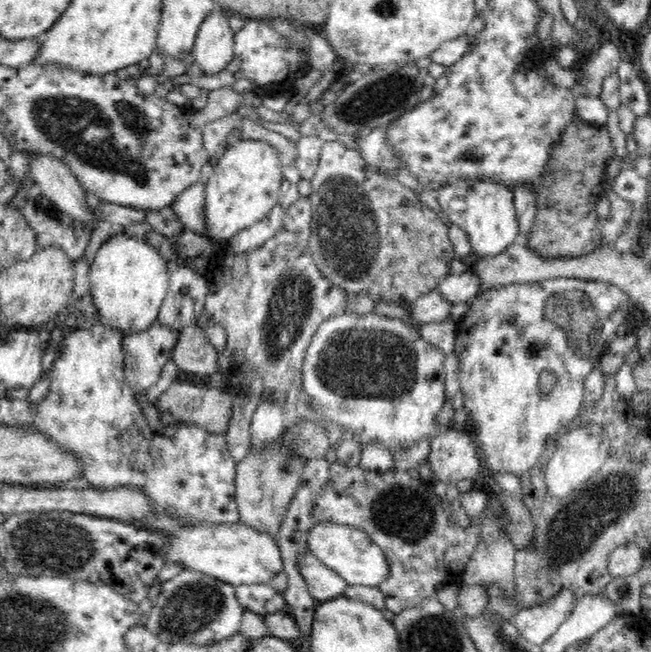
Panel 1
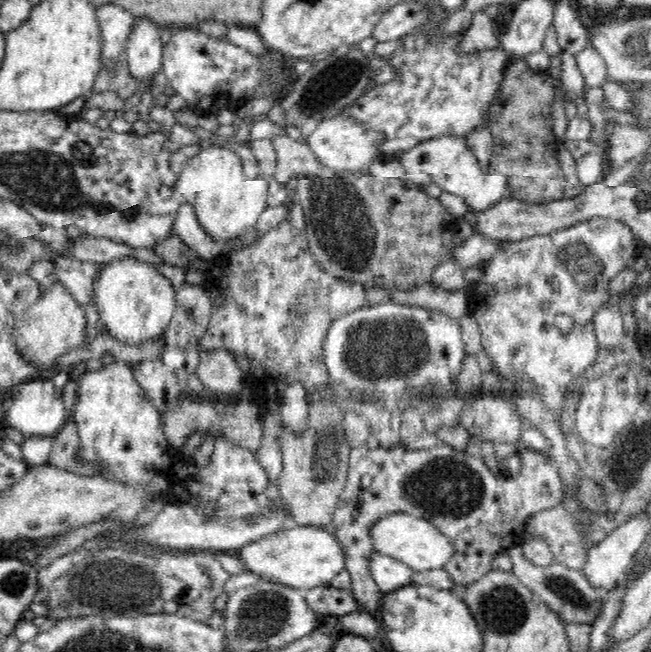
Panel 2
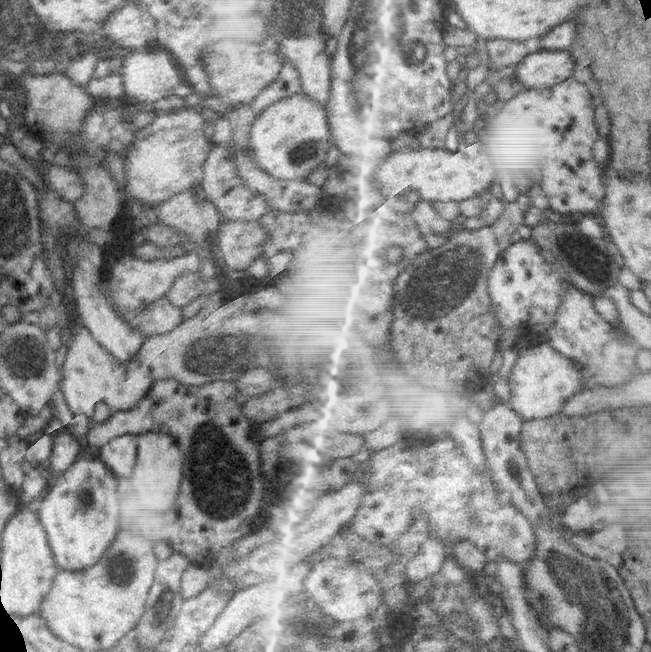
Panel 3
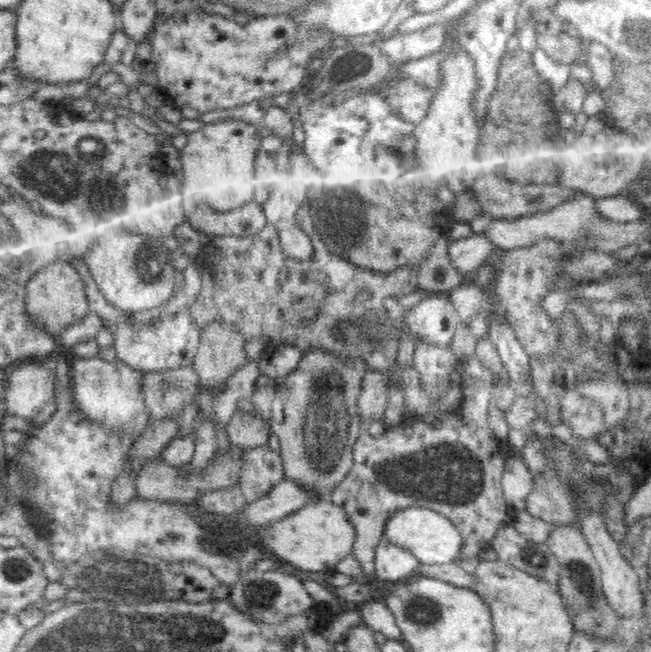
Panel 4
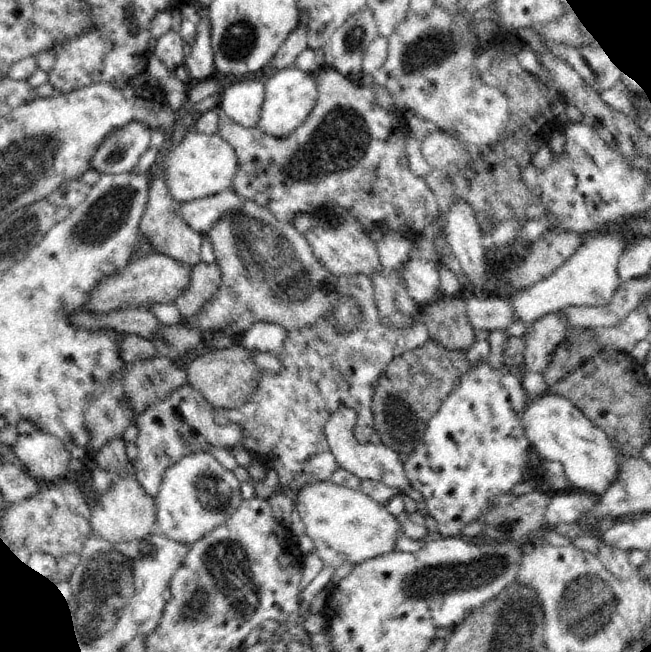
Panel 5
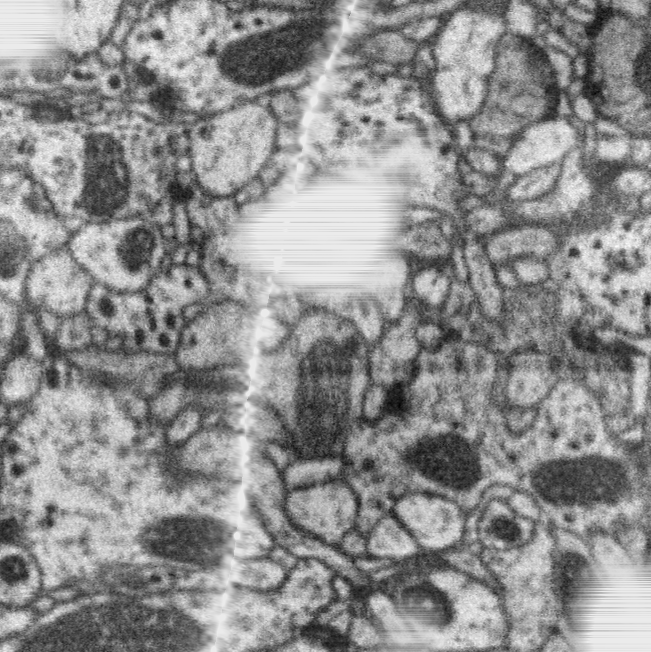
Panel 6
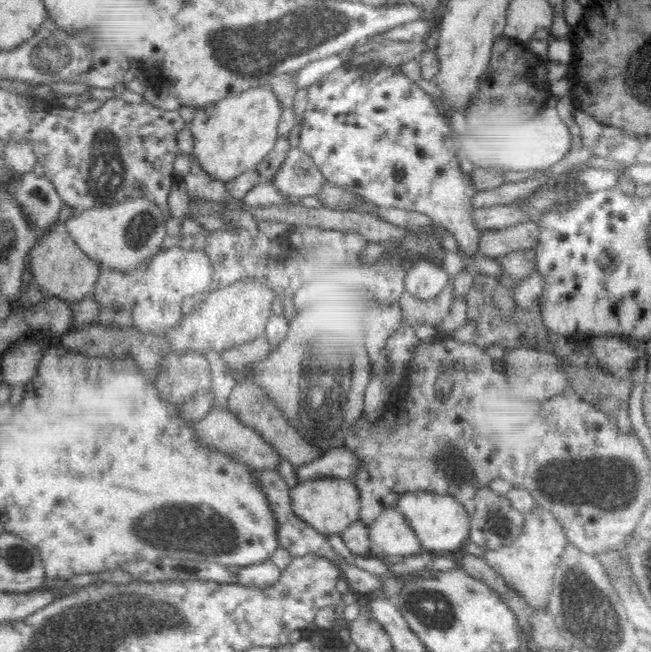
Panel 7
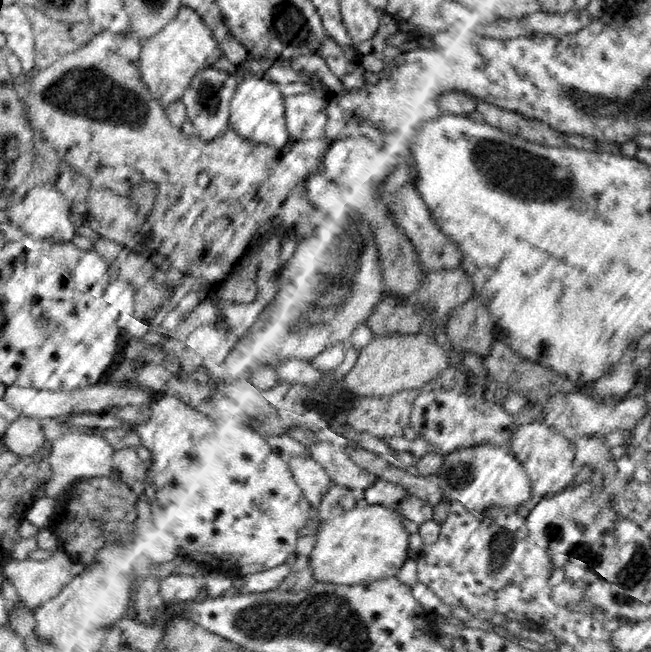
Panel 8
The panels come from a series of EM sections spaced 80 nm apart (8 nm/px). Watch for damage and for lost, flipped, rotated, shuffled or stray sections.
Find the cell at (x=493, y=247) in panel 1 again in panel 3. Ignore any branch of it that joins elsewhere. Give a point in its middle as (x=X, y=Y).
(x=541, y=382)

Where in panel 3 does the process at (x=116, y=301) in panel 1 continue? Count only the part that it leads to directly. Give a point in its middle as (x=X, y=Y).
(x=288, y=139)

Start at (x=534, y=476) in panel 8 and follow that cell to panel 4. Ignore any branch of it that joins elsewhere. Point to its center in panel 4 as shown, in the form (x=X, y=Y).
(x=56, y=299)

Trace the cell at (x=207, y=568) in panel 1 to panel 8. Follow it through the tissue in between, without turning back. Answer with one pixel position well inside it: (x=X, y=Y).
(x=361, y=166)

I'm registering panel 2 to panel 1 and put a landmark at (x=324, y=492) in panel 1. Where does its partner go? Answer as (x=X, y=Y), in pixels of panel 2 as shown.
(x=367, y=488)

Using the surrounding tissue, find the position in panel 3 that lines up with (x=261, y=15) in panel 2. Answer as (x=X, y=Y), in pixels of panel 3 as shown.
(x=619, y=165)

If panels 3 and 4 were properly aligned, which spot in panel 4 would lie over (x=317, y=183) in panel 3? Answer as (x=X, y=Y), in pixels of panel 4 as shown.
(x=184, y=273)

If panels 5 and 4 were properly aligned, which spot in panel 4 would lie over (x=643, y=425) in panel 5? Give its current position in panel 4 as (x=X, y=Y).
(x=521, y=64)

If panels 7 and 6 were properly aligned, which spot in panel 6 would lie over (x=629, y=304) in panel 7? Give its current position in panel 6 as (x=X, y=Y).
(x=630, y=298)

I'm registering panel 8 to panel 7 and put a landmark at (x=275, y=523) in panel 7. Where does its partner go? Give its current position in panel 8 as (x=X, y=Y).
(x=426, y=142)

